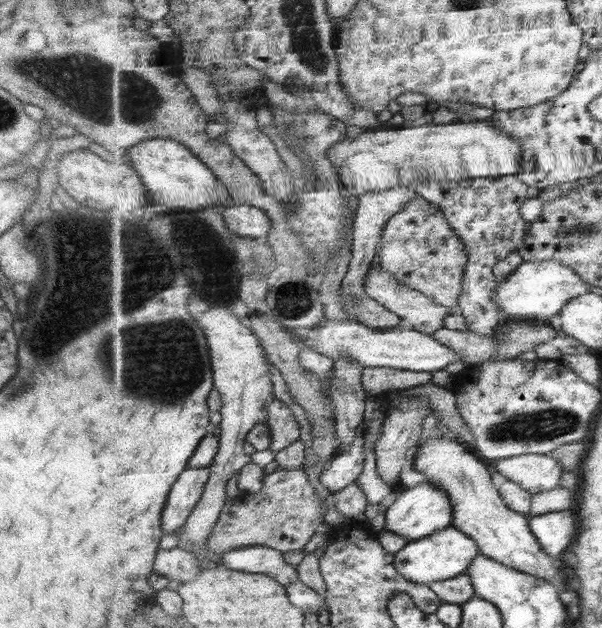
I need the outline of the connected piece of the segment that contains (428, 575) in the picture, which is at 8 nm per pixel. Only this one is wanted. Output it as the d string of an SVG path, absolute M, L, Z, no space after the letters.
M452 525L430 537L408 542L395 554L395 566L406 579L420 585L429 585L464 575L470 562L480 553L476 540Z

